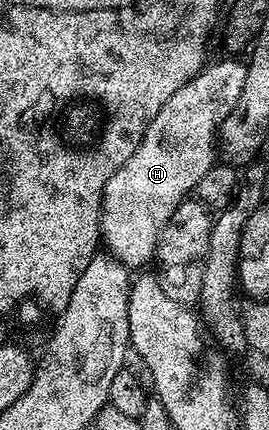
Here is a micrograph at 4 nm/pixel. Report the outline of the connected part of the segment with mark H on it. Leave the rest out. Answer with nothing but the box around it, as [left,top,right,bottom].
[101,59,247,269]

